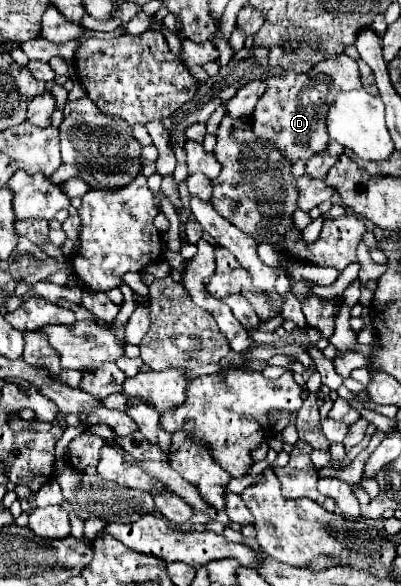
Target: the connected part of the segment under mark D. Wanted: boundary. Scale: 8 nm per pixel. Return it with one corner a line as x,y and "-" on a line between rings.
346,53
328,57
312,67
306,75
298,75
294,71
284,71
278,77
268,77
268,91
258,101
252,123
254,133
260,139
268,139
274,147
290,161
310,159
312,155
324,151
328,147
328,133
326,133
326,111
334,101
334,95
340,91
360,89
360,73
358,63
348,57

